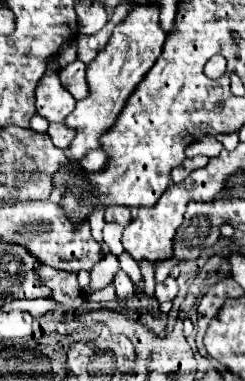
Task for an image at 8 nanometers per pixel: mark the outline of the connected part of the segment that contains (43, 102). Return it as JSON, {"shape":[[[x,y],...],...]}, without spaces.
{"shape":[[[44,76],[36,88],[36,110],[46,116],[48,122],[64,122],[64,118],[74,110],[76,100],[66,92],[56,76]]]}

